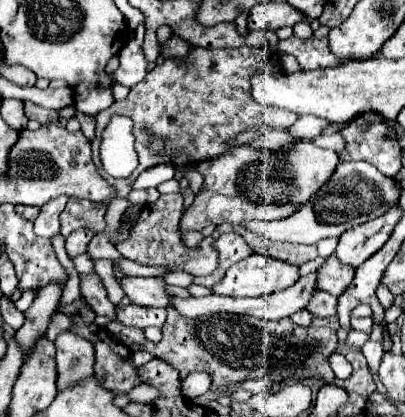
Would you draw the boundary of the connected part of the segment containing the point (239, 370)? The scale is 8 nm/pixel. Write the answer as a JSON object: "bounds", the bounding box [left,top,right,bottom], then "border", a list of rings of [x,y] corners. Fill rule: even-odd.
{"bounds":[107,307,339,387],"border":[[[173,307],[167,309],[167,321],[163,325],[163,339],[159,343],[143,341],[143,331],[135,327],[123,327],[119,321],[111,321],[107,331],[123,345],[141,343],[153,357],[167,361],[185,379],[193,371],[205,371],[211,375],[211,387],[223,387],[233,381],[269,377],[277,381],[319,377],[333,379],[327,357],[339,347],[337,335],[327,327],[299,327],[289,317],[279,321],[263,321],[247,315],[207,315],[203,319],[183,319]]]}

